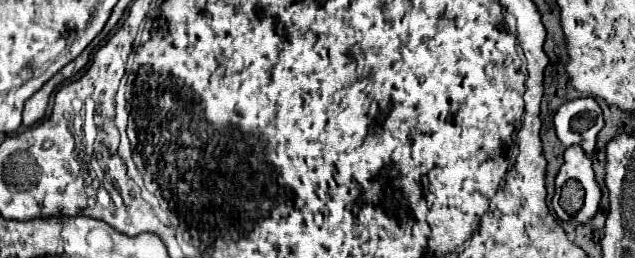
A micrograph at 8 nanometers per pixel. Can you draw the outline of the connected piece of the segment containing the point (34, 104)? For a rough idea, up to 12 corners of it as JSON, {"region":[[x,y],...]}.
{"region":[[91,47],[53,75],[23,109],[23,125],[35,125],[51,93],[73,77],[87,61]]}

